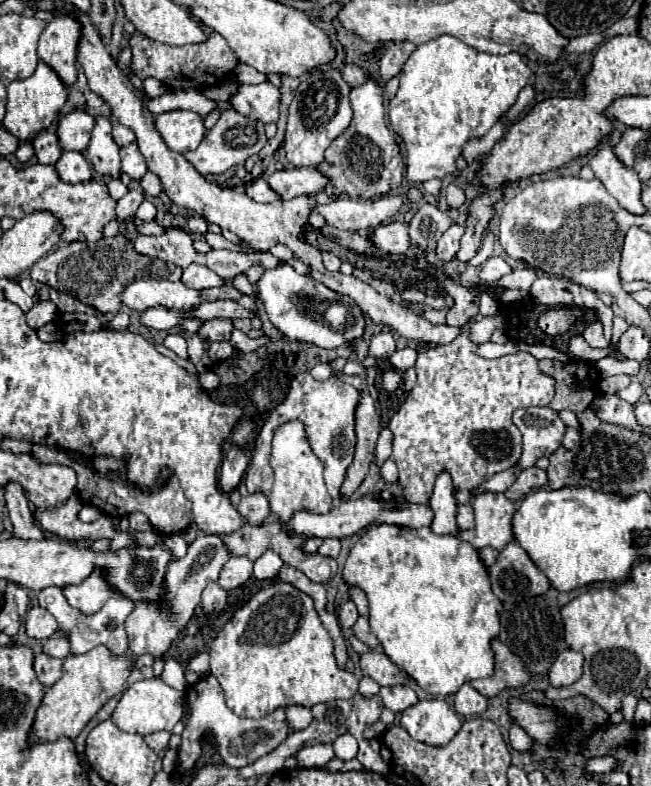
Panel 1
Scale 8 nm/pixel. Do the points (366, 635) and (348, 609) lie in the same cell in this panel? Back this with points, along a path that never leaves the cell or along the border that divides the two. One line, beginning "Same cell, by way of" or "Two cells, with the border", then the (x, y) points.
Two cells, with the border (349, 632), (351, 628), (356, 624), (356, 621), (360, 618)

